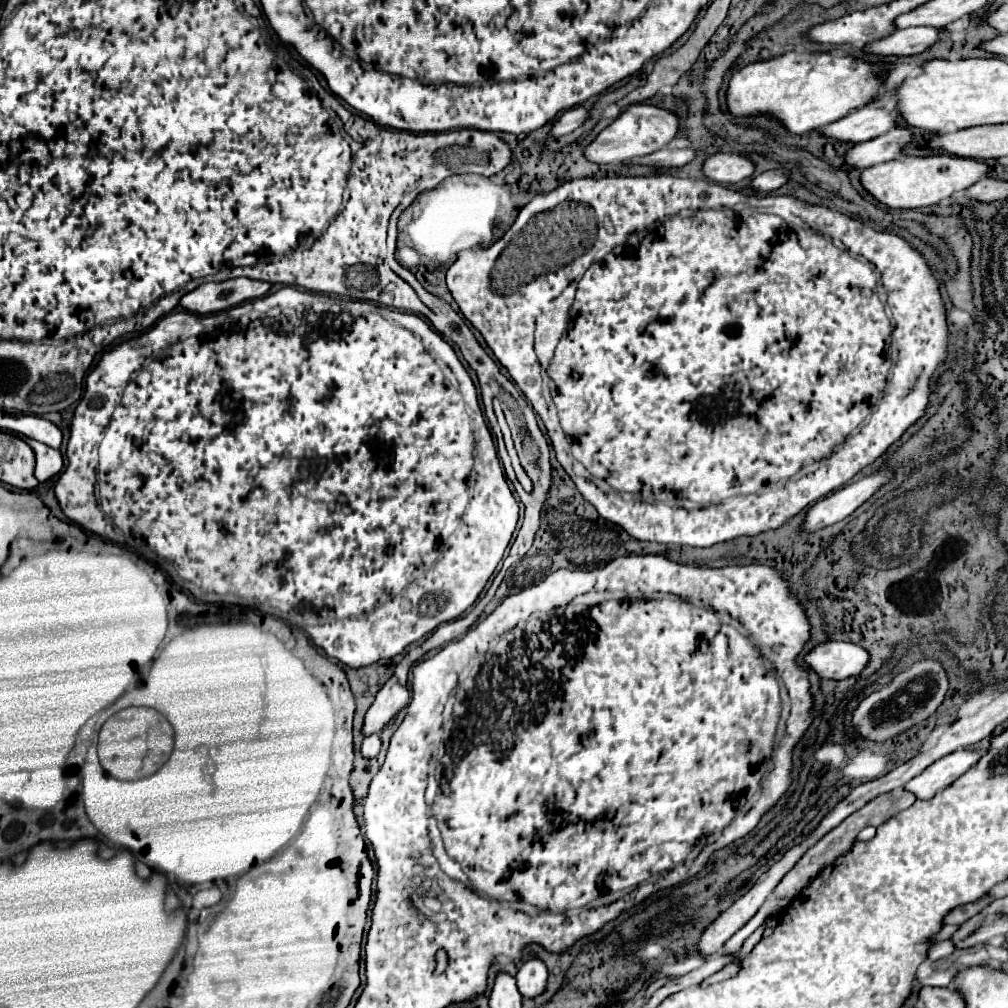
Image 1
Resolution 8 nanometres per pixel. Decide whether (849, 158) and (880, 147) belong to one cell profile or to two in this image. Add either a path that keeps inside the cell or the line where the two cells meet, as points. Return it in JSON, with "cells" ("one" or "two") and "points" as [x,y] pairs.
{"cells":"one","points":[[864,154]]}

